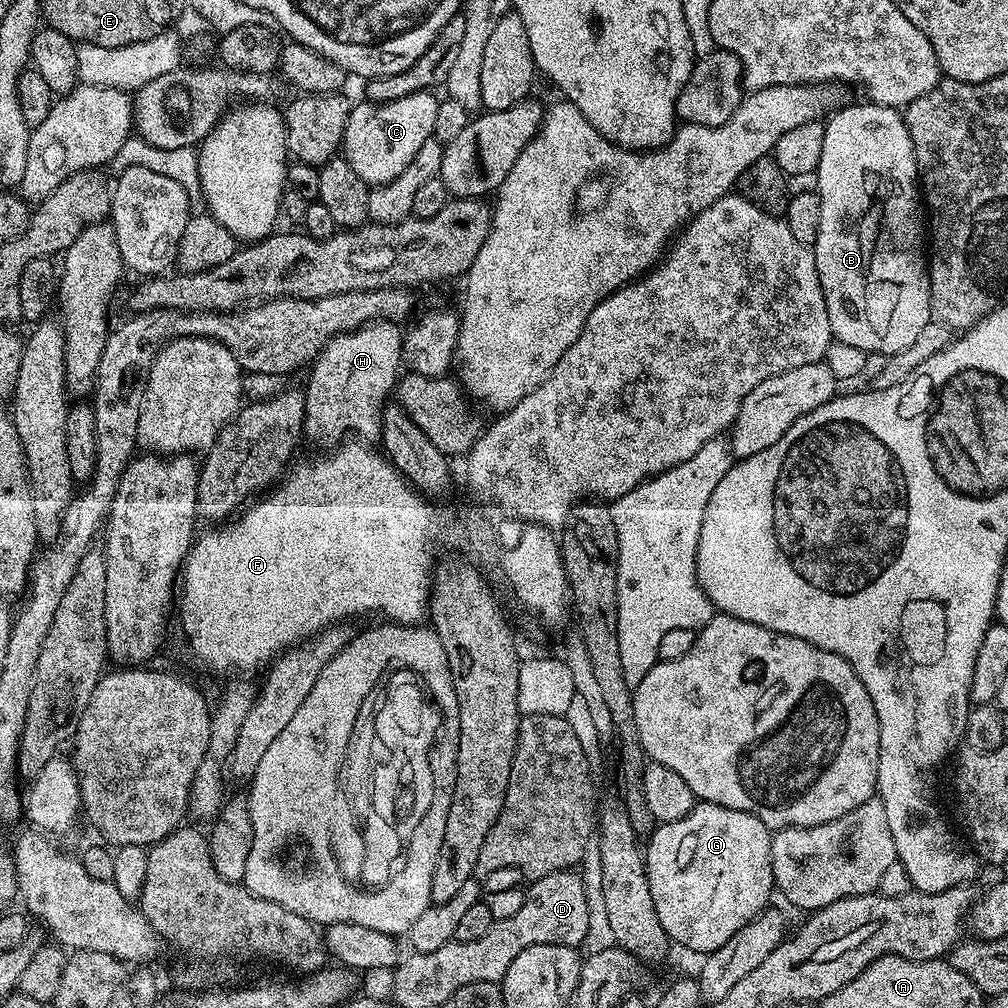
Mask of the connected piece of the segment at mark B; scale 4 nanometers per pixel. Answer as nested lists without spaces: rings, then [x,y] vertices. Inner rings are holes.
[[[863,103],[852,104],[849,108],[837,107],[827,117],[824,124],[822,162],[815,171],[818,195],[822,202],[822,222],[818,226],[818,238],[814,245],[814,251],[818,278],[822,282],[822,294],[826,298],[826,314],[830,314],[833,337],[847,346],[856,346],[866,353],[877,351],[889,357],[906,350],[914,342],[918,342],[918,334],[922,334],[922,330],[926,330],[929,320],[932,319],[930,278],[928,277],[926,255],[926,216],[922,211],[922,189],[916,174],[914,146],[910,142],[910,134],[904,125],[903,115],[897,109],[886,107],[885,104]]]

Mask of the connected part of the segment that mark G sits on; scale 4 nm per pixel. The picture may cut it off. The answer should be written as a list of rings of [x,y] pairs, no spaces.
[[[700,802],[686,818],[659,825],[655,834],[647,837],[644,869],[648,872],[650,898],[654,898],[658,922],[662,922],[669,941],[692,952],[707,954],[718,950],[722,942],[730,942],[746,922],[769,907],[772,892],[774,896],[772,832],[756,816],[742,810]]]

